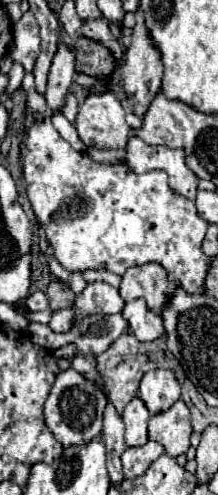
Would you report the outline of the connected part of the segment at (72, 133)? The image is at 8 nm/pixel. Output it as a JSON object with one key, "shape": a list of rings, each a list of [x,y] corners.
{"shape":[[[58,112],[58,114],[52,114],[52,124],[54,124],[54,128],[60,132],[60,136],[62,136],[64,140],[68,140],[76,150],[84,150],[84,144],[80,142],[74,124],[70,124],[60,112]]]}

